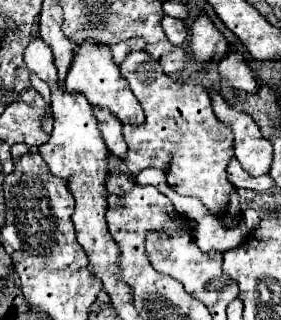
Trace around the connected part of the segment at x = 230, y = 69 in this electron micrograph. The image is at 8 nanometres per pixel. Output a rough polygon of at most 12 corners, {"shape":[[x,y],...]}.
{"shape":[[243,56],[221,58],[219,78],[231,88],[257,92],[255,76]]}

